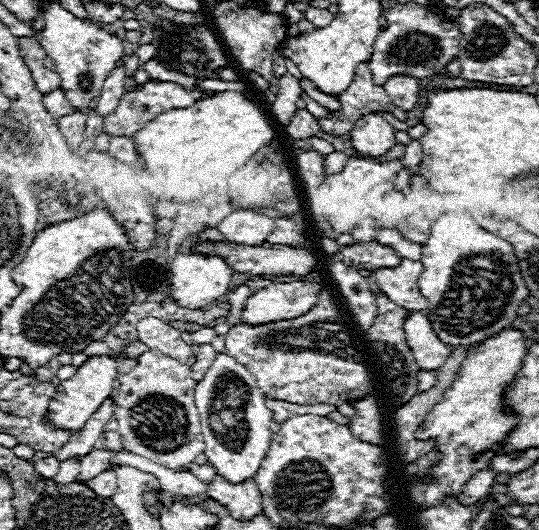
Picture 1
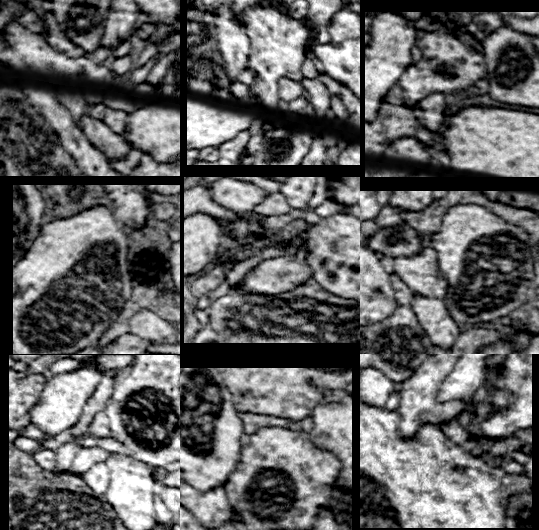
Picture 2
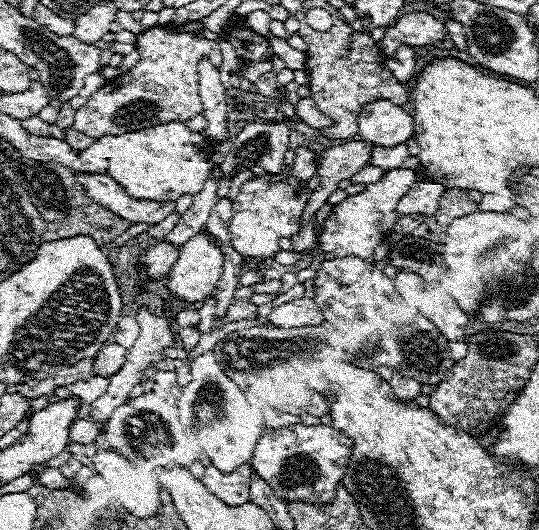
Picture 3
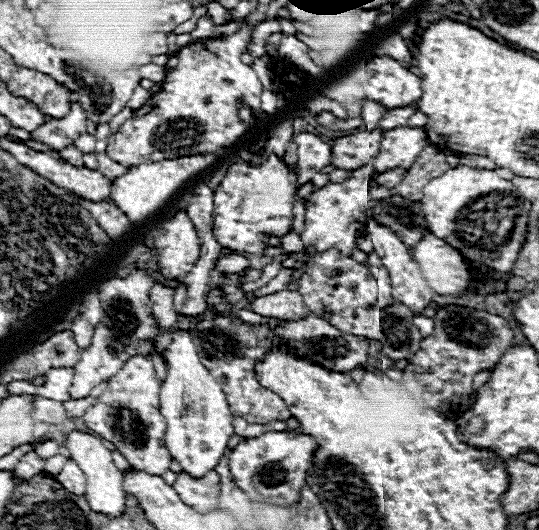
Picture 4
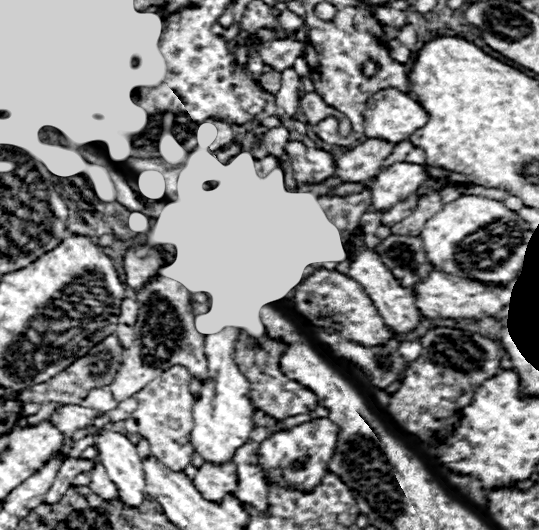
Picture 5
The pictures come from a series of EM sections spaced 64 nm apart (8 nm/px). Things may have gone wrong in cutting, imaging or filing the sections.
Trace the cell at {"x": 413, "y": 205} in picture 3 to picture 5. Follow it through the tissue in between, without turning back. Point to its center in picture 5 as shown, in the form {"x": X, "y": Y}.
{"x": 397, "y": 184}

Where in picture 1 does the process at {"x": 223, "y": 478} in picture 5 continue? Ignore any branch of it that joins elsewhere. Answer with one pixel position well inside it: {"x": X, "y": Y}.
{"x": 243, "y": 500}

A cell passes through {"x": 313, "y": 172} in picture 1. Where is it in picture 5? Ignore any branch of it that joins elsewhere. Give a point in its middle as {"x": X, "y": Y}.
{"x": 361, "y": 164}

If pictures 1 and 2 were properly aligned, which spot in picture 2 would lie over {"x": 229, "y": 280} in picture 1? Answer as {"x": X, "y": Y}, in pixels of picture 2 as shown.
{"x": 216, "y": 251}

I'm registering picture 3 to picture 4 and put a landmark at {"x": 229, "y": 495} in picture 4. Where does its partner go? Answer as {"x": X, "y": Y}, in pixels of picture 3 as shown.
{"x": 257, "y": 484}

